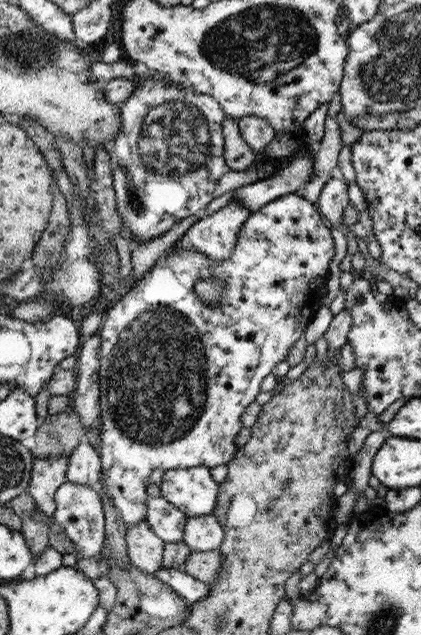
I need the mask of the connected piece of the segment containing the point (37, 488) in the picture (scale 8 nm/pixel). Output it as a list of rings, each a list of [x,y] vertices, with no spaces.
[[[68,457],[35,458],[32,479],[27,493],[34,499],[37,507],[48,516],[55,511],[54,495],[57,488],[66,481]]]

